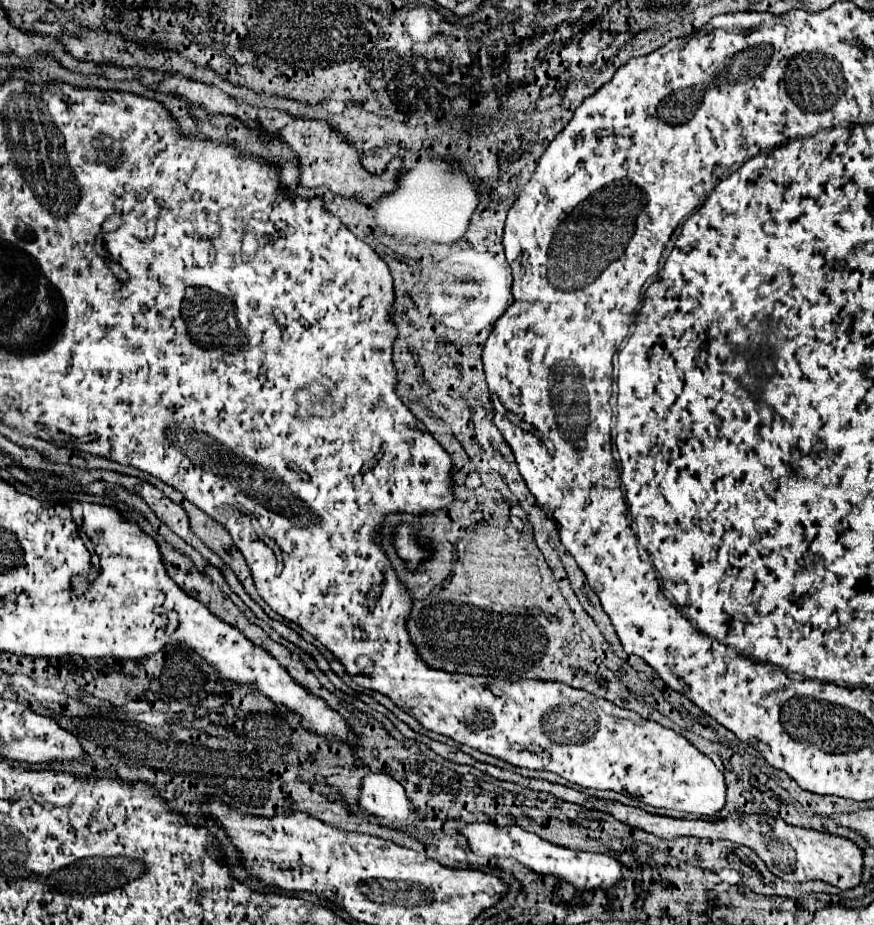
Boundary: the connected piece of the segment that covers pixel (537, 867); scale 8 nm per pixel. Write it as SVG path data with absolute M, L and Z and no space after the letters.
M465 823L459 829L469 847L471 853L477 857L495 857L495 859L515 859L529 867L531 871L539 875L551 875L557 877L569 885L573 885L577 891L591 891L591 889L611 889L623 879L623 871L627 869L621 861L609 857L609 855L597 855L597 853L585 853L585 851L573 851L561 845L555 845L547 839L541 839L535 833L525 831L519 825L493 825L493 823Z

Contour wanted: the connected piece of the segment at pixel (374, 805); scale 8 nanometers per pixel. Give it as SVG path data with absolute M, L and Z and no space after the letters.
M367 773L361 783L361 795L357 797L359 809L367 811L375 817L385 817L387 821L403 821L403 823L421 823L423 815L413 807L413 803L405 795L405 787L387 773Z

